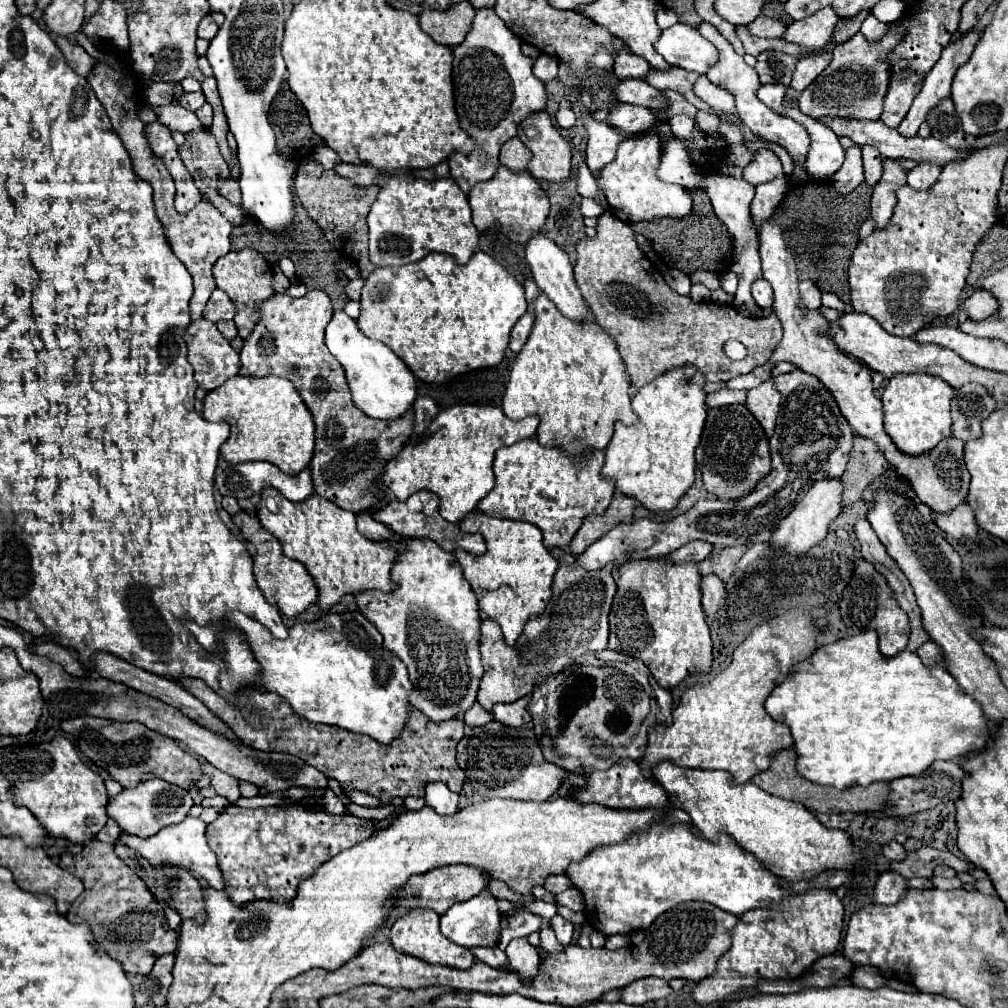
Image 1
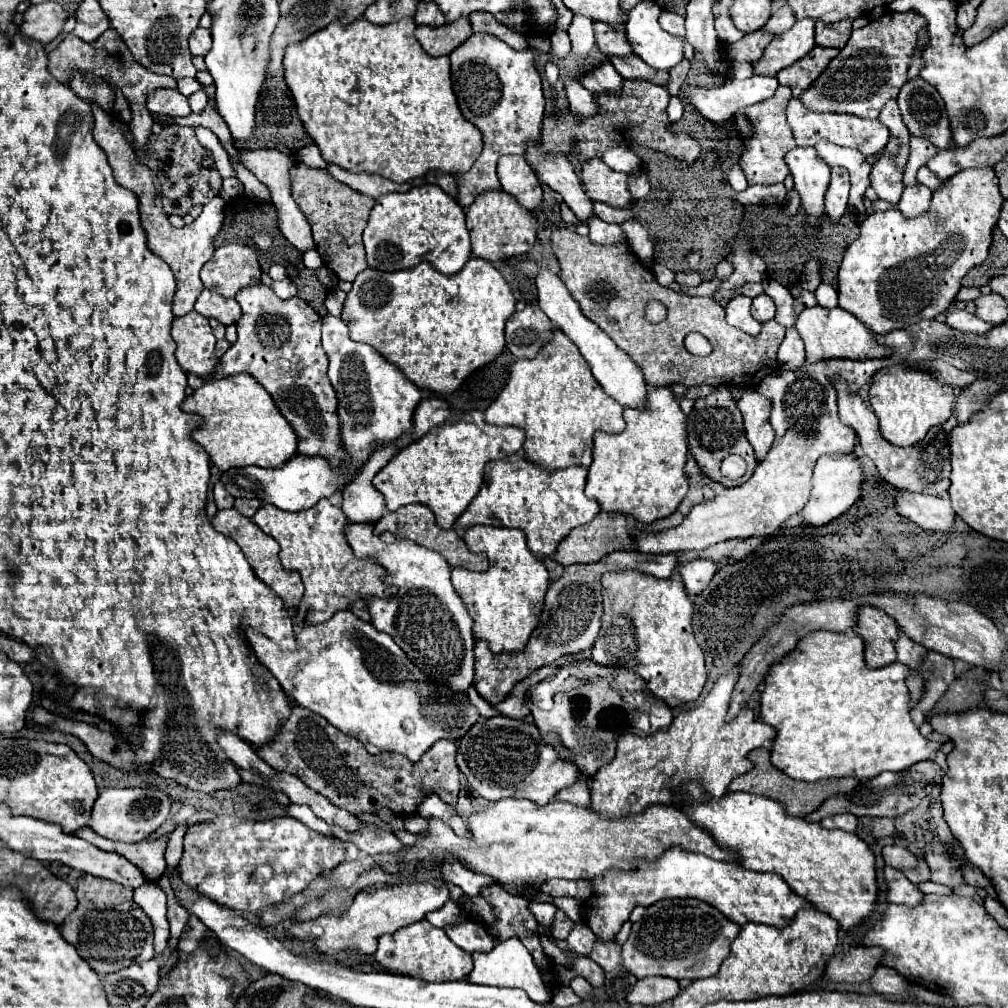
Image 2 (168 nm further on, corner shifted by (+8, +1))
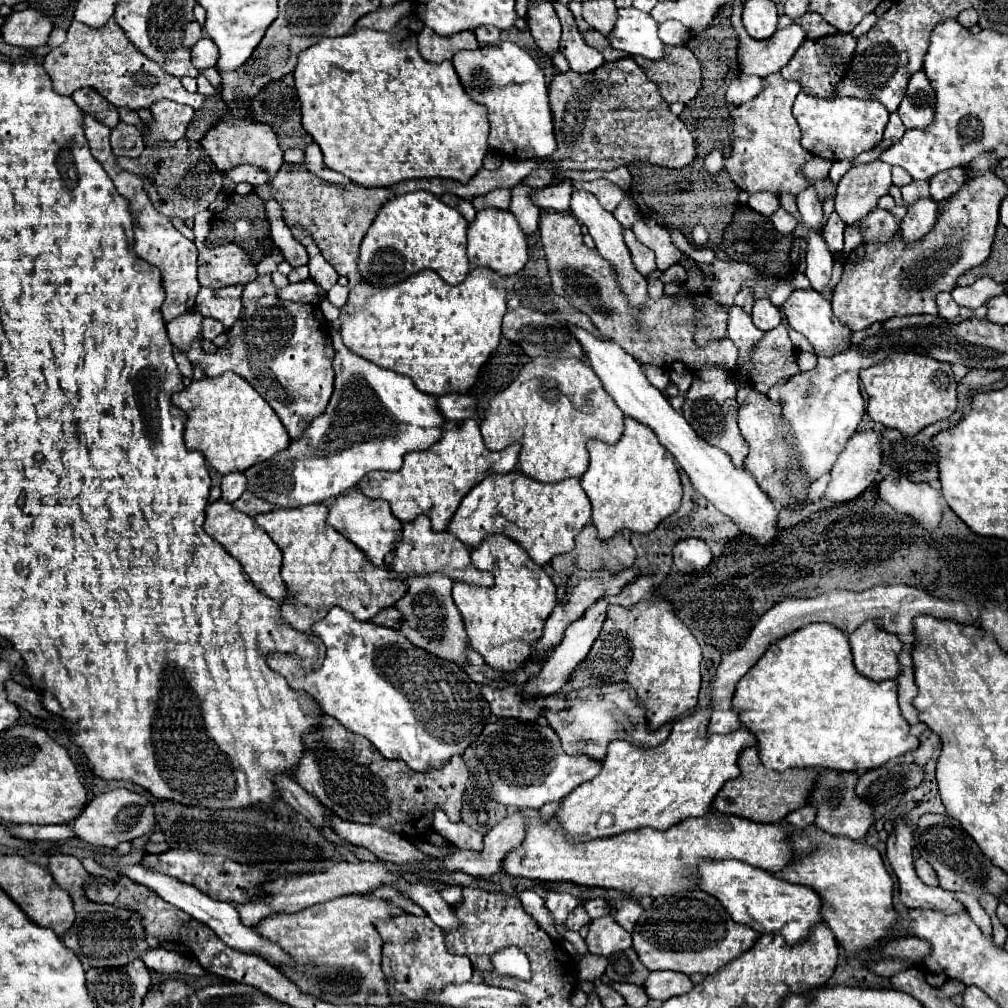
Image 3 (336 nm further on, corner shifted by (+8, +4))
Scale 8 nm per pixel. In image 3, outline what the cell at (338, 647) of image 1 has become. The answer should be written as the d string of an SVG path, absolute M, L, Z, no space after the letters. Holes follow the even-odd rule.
M334 607L328 613L330 619L322 619L312 626L312 634L318 636L326 647L326 659L320 669L304 673L300 659L286 653L270 653L268 665L280 673L294 691L310 693L322 707L322 711L338 719L346 729L364 735L370 743L388 759L402 759L412 771L428 771L444 767L454 755L462 755L466 747L480 735L490 717L490 705L482 697L478 683L474 683L466 671L456 663L444 661L424 649L412 645L402 633L376 625L372 621L358 621L348 611Z

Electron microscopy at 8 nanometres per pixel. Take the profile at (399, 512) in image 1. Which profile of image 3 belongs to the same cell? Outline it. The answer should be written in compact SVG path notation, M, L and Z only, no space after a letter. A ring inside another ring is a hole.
M420 515L412 523L404 523L402 527L402 541L394 551L394 559L386 563L386 567L394 573L404 573L404 575L432 575L432 573L442 573L450 577L452 581L464 581L476 587L492 587L494 577L488 571L476 571L470 563L470 551L468 547L458 541L450 531L440 531L434 533L430 529L430 519L426 515Z

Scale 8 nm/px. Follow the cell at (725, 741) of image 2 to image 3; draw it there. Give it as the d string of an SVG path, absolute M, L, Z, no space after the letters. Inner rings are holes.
M702 709L674 721L670 737L654 749L612 741L602 771L562 799L556 821L574 843L584 843L642 827L664 831L686 817L708 813L722 785L740 773L738 753L754 745L756 737L746 727L728 735L710 735L706 727L708 709Z

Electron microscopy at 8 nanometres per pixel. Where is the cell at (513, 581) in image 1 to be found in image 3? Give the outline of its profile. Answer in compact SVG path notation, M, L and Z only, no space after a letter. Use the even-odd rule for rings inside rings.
M488 535L480 547L472 549L472 565L494 575L494 587L468 587L454 583L452 597L462 615L470 647L478 651L496 671L514 673L532 655L532 643L542 637L542 629L556 607L556 587L546 571L532 563L526 551L504 535Z

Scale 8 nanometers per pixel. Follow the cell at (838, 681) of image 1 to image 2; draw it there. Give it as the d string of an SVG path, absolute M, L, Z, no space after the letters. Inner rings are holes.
M816 632L808 634L804 642L788 658L782 658L768 670L766 686L760 696L760 718L778 730L772 748L772 764L794 780L830 780L830 778L858 778L870 780L882 772L902 772L916 762L930 760L940 748L940 742L924 738L910 716L910 692L906 678L908 666L892 662L884 668L868 668L864 660L864 640L858 634Z

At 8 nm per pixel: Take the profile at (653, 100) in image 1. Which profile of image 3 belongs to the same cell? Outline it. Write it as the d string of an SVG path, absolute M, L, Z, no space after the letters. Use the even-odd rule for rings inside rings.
M554 1L554 7L556 7L558 19L562 23L560 53L566 57L570 69L576 73L590 73L596 67L600 67L604 63L604 57L596 49L592 49L584 43L570 9L558 1Z

